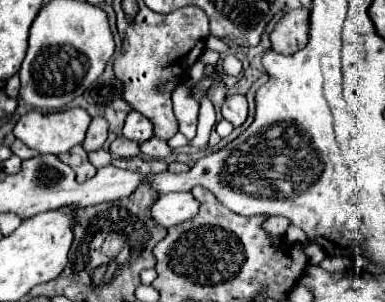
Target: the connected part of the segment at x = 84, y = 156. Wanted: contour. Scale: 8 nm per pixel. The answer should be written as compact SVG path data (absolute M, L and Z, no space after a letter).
M78 145L78 147L72 147L70 149L70 153L68 155L72 155L72 153L76 153L76 155L80 155L80 159L82 159L82 163L78 165L78 167L74 167L74 173L76 173L76 179L82 183L82 181L86 181L86 179L90 179L90 177L94 177L94 173L96 173L96 167L88 161L88 153Z

